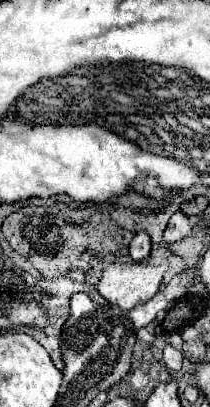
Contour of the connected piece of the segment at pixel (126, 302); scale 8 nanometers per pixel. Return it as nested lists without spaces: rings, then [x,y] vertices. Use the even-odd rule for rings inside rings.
[[[113,262],[103,270],[97,290],[111,306],[131,310],[135,304],[147,302],[159,292],[165,270],[167,264]]]

